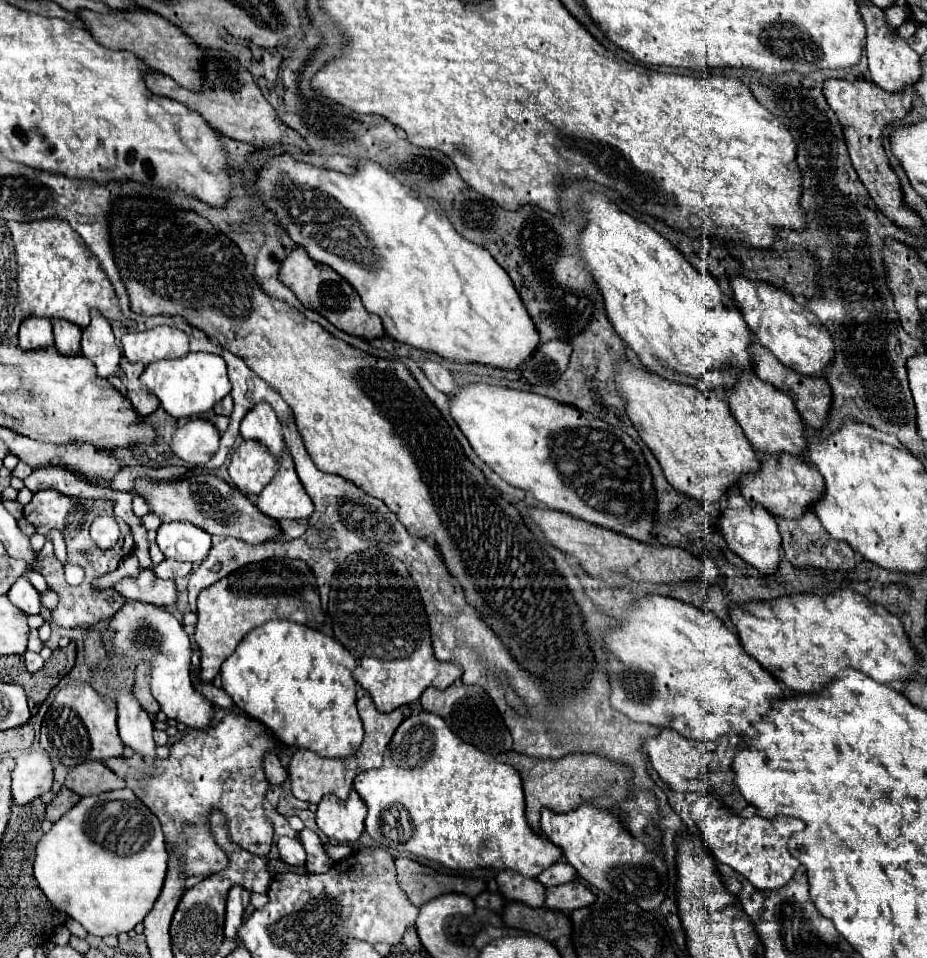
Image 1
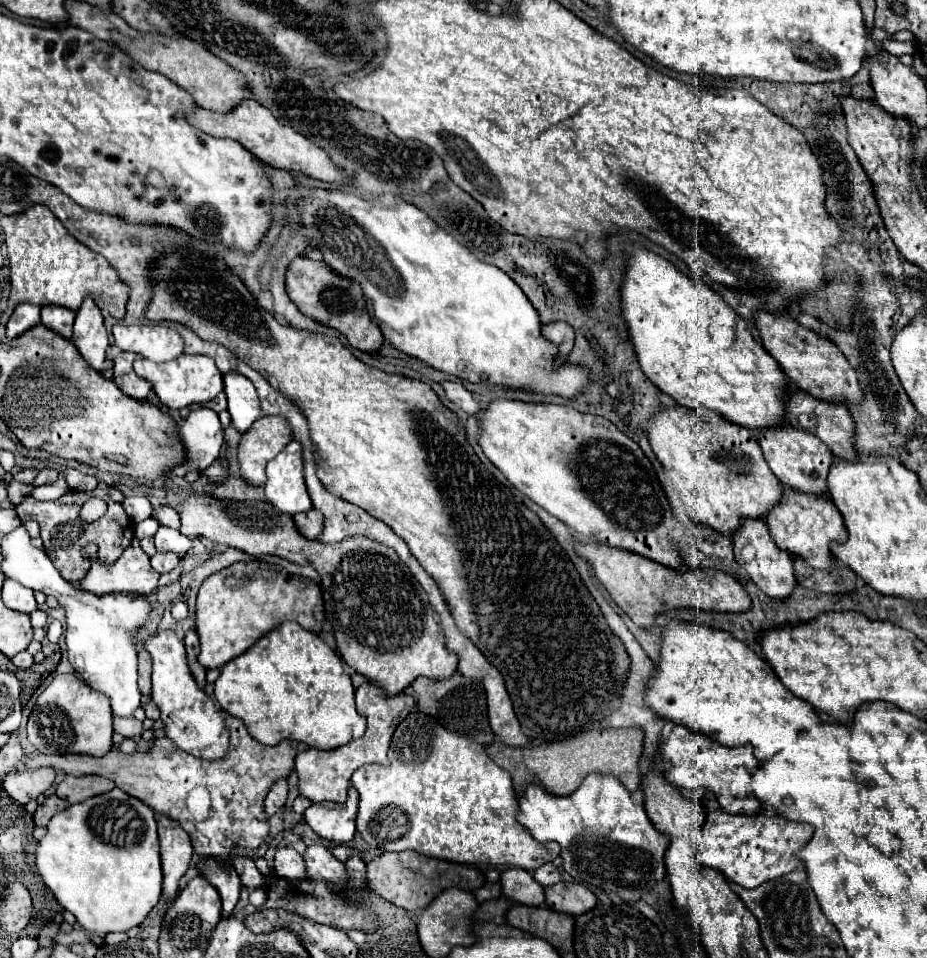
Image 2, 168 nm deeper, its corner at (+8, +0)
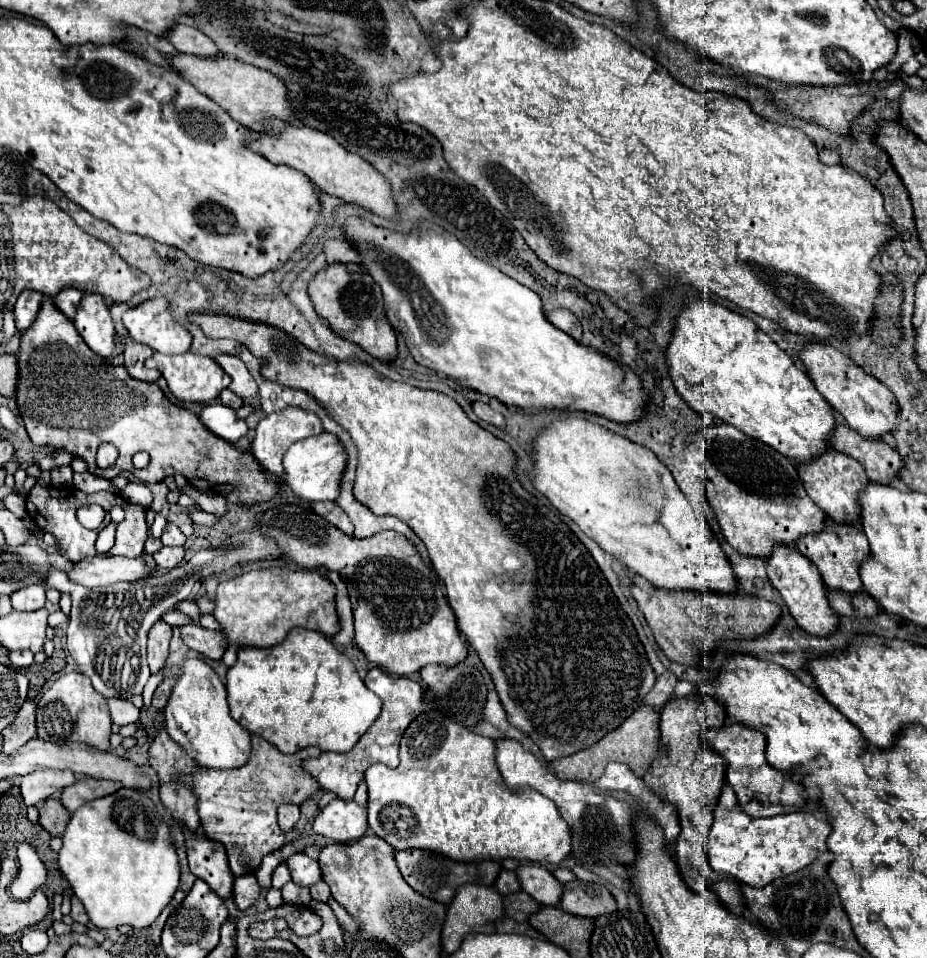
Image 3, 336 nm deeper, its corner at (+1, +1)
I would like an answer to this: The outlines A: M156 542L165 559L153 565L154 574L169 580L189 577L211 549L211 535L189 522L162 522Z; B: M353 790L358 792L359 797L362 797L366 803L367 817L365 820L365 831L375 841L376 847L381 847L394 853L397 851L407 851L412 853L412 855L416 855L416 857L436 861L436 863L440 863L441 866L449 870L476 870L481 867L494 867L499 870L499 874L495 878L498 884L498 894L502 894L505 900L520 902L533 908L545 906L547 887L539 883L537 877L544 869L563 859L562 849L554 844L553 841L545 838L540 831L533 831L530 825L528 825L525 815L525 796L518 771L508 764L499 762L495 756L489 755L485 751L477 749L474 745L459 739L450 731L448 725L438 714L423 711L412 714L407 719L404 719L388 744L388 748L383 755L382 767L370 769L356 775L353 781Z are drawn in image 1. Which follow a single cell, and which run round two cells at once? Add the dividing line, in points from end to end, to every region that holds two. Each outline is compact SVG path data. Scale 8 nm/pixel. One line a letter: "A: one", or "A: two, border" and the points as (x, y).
A: two, border (165, 559), (189, 561), (195, 565)
B: two, border (499, 870), (515, 870), (524, 876), (536, 878)

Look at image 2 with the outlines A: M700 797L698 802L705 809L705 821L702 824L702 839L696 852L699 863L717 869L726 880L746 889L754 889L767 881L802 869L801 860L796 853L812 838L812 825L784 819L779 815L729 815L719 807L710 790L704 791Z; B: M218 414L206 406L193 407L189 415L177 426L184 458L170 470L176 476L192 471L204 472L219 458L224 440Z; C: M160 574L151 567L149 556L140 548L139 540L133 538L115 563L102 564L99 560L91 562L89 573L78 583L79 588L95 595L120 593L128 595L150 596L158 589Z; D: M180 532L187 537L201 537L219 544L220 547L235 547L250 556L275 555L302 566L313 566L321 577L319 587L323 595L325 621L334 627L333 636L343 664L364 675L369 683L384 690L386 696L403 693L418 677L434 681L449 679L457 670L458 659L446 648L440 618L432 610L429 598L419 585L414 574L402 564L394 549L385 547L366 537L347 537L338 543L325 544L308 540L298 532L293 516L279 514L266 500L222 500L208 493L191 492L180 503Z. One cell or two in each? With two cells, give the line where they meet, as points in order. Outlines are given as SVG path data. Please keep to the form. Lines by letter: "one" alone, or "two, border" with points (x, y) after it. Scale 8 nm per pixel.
A: one
B: one
C: one
D: one

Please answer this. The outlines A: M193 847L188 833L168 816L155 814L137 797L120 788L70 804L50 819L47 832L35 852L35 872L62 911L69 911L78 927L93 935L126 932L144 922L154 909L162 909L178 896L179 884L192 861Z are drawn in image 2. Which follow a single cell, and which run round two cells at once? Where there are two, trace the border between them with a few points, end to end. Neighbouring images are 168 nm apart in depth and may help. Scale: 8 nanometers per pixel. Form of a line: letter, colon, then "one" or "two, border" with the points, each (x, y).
A: two, border (155, 814), (162, 874), (160, 898), (155, 906), (156, 908)

